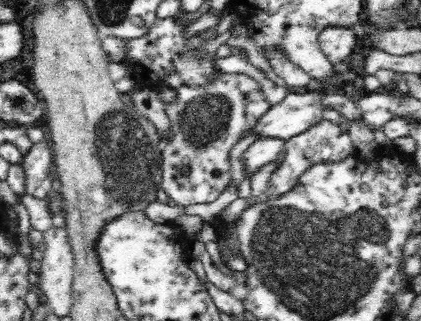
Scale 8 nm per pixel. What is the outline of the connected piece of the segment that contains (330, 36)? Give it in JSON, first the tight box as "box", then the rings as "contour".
{"box":[318,26,360,63],"contour":[[[327,26],[318,35],[318,42],[325,57],[331,63],[341,63],[353,55],[360,40],[351,28]]]}

